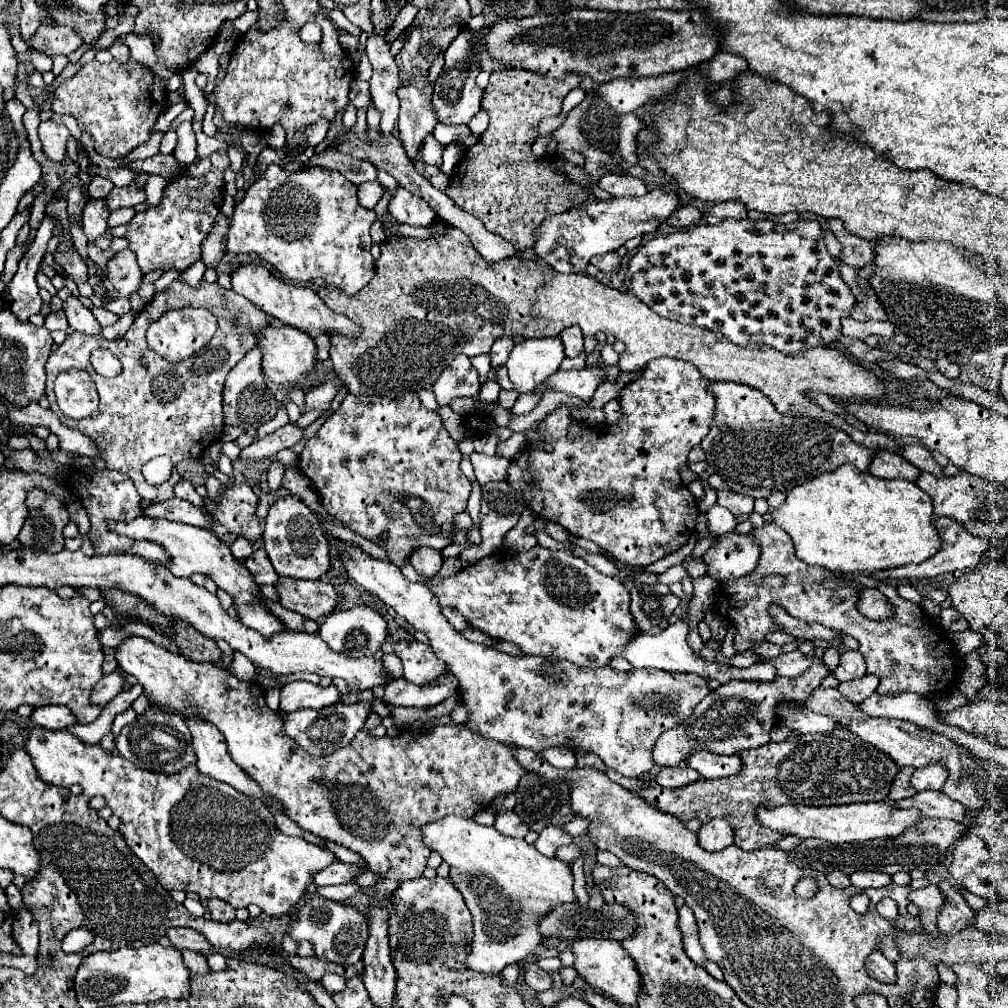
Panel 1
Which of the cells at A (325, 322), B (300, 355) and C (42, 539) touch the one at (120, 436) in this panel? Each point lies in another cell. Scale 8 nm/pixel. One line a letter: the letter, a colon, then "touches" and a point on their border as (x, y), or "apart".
A: touches (253, 304)
B: touches (259, 331)
C: apart

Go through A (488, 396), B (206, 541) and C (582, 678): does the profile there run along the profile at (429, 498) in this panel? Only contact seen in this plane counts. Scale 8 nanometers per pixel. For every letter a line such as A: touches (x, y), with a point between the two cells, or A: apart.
A: apart
B: apart
C: touches (394, 563)

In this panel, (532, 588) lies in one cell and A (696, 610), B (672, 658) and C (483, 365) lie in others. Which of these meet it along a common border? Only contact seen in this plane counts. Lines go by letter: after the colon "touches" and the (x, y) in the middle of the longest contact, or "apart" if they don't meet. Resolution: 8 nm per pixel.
A: apart
B: touches (628, 643)
C: apart

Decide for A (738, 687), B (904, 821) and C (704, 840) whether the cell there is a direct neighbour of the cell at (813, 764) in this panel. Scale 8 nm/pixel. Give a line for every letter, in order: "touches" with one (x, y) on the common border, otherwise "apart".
A: touches (755, 747)
B: touches (805, 805)
C: touches (729, 824)

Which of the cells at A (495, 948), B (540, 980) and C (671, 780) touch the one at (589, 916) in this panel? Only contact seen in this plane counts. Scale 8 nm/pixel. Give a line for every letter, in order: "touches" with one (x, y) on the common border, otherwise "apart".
A: touches (547, 912)
B: apart
C: apart

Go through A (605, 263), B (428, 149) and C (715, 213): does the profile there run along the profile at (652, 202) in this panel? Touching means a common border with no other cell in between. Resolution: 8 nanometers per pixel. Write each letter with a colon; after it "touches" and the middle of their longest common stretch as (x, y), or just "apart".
A: touches (600, 255)
B: apart
C: apart

